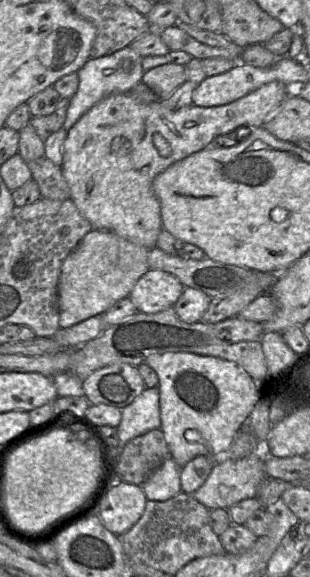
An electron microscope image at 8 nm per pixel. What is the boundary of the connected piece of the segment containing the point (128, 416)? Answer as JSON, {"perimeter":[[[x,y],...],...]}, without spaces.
{"perimeter":[[[146,387],[131,404],[120,410],[122,418],[116,428],[122,447],[150,430],[161,429],[158,387]]]}

